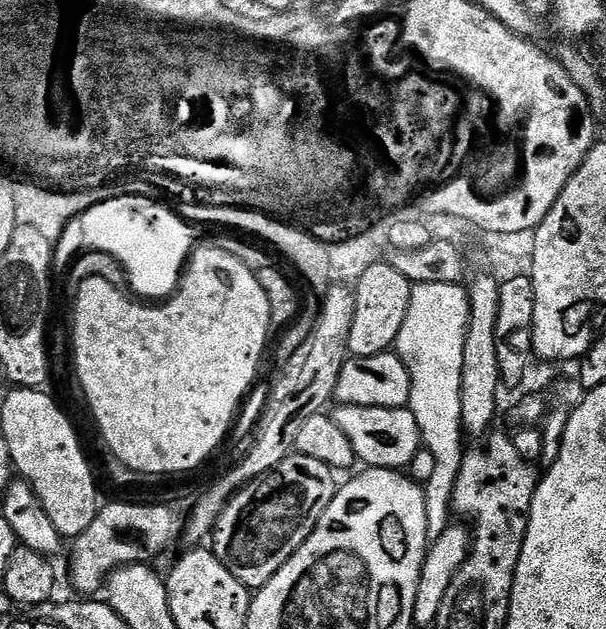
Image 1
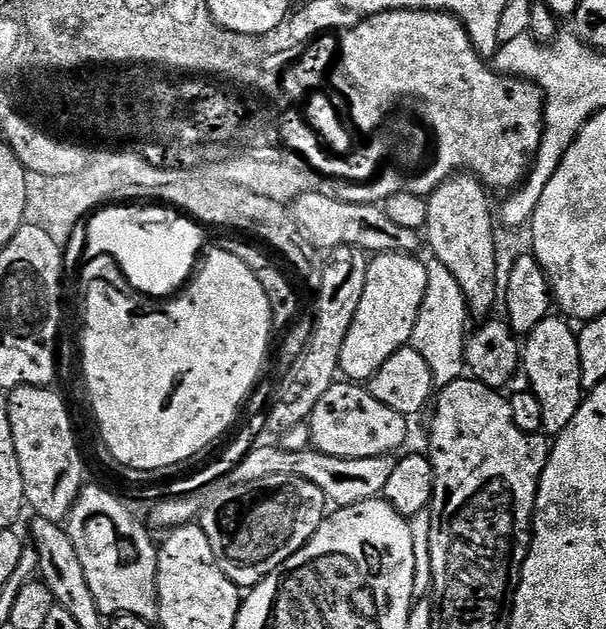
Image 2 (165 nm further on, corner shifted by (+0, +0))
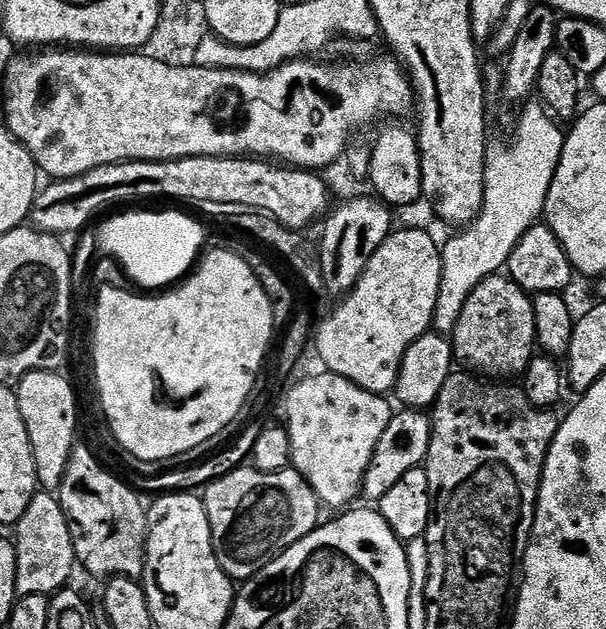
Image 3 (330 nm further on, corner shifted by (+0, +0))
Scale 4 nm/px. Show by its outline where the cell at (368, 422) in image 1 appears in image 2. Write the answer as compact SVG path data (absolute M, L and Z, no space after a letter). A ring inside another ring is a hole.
M337 382L322 394L318 406L314 406L310 423L312 447L317 452L334 458L374 458L395 453L395 448L403 446L410 420L398 414L398 410L382 406L378 398L368 393L367 387L356 382Z

